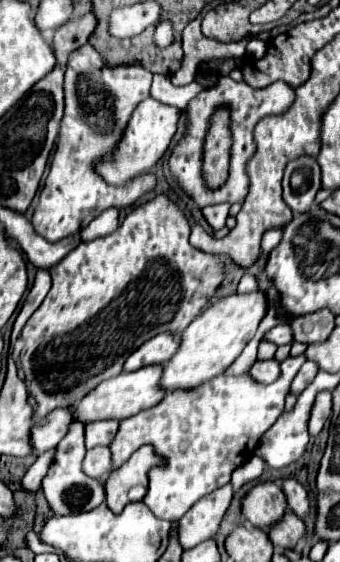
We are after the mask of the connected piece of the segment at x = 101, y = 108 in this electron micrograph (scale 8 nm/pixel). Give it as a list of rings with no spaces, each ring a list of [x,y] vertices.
[[[84,44],[70,54],[64,78],[66,112],[50,172],[32,216],[32,228],[36,234],[48,242],[58,242],[86,228],[86,224],[90,224],[104,208],[130,206],[146,190],[154,188],[152,174],[142,174],[126,186],[110,186],[92,170],[92,162],[98,160],[100,154],[110,152],[122,138],[134,108],[150,96],[150,84],[152,72],[140,66],[106,68],[100,54],[90,44]]]

